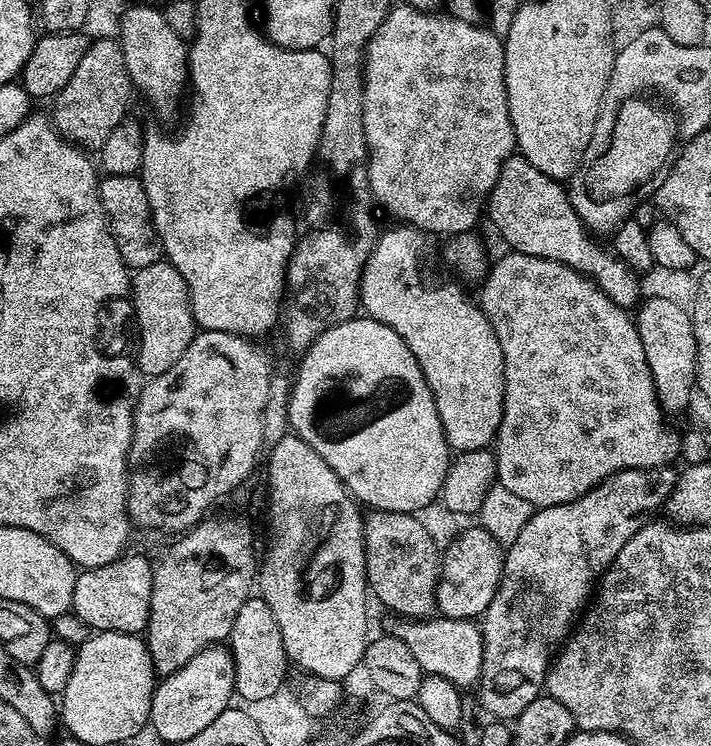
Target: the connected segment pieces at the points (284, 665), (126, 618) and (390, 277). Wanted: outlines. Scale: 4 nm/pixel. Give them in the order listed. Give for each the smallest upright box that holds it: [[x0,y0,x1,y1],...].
[[226,598,290,703],[70,554,153,636],[360,226,504,453]]

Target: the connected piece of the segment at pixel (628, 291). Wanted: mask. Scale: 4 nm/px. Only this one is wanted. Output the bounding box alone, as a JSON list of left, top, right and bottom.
[486,154,642,310]

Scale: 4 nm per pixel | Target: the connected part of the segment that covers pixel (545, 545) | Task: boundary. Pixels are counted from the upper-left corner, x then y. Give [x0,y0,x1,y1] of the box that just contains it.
[478,466,677,722]

